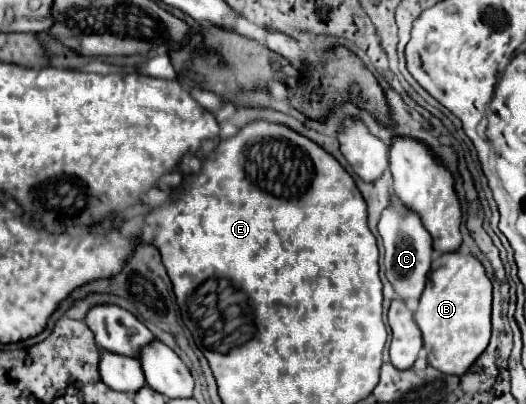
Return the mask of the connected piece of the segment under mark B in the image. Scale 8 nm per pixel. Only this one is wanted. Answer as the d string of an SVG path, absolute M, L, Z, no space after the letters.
M446 253L432 261L428 285L420 297L414 321L422 331L428 363L440 373L464 375L484 353L490 341L490 309L492 309L492 283L484 273L482 263L468 255Z

